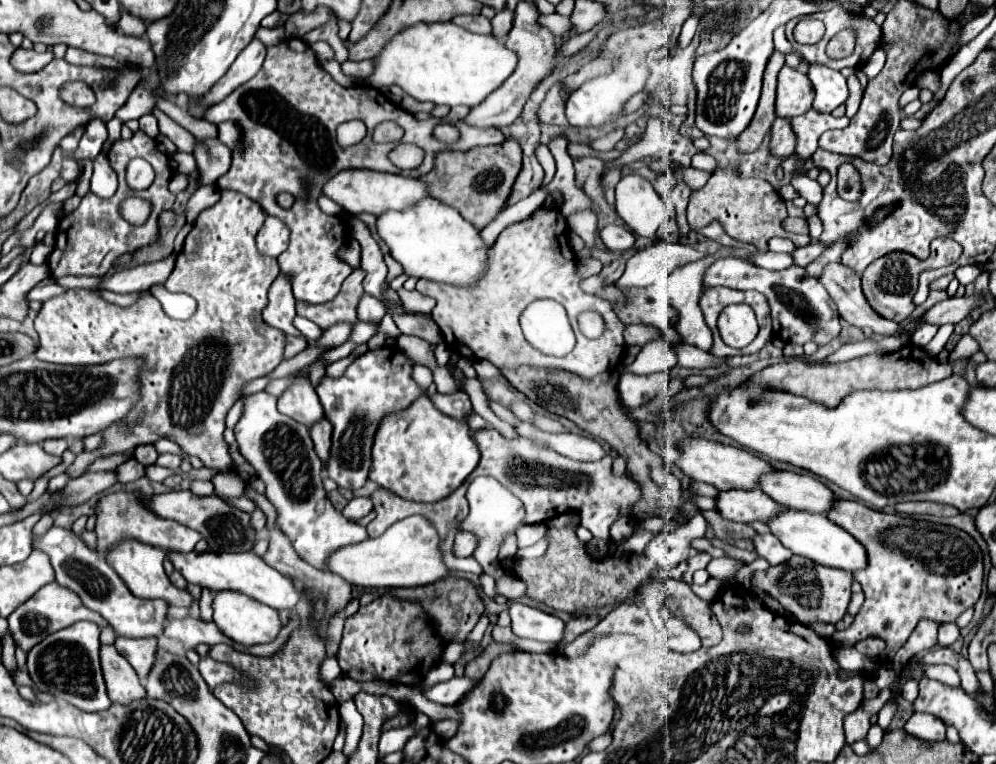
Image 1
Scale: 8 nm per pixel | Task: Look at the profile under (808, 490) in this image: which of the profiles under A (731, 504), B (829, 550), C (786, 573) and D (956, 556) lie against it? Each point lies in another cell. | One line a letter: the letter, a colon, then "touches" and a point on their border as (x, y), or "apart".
A: touches (770, 497)
B: touches (805, 510)
C: apart
D: touches (831, 505)

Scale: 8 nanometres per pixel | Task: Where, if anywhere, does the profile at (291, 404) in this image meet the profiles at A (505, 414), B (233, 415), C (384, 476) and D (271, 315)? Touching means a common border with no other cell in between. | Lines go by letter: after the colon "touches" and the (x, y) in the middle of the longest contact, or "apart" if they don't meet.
A: apart
B: apart
C: apart
D: apart

